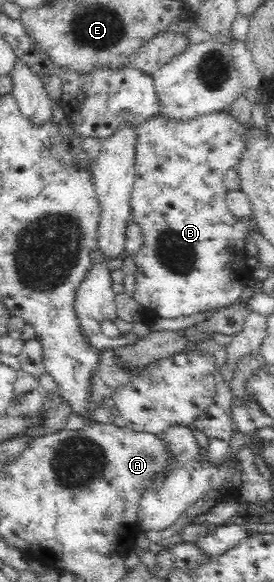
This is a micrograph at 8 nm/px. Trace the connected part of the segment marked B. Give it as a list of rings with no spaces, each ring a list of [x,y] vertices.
[[[228,111],[185,121],[156,116],[135,127],[136,178],[130,196],[131,222],[140,226],[143,244],[133,256],[136,268],[133,298],[159,319],[177,319],[228,307],[243,296],[248,281],[253,279],[244,245],[249,242],[247,236],[258,230],[252,219],[236,222],[228,212],[227,190],[223,185],[224,173],[240,162],[248,138],[246,126]]]

